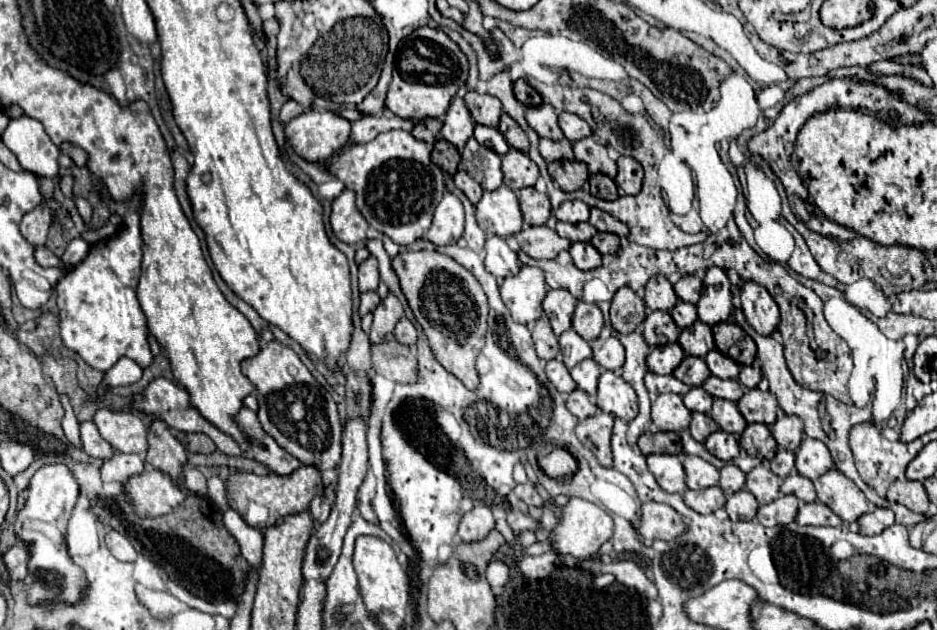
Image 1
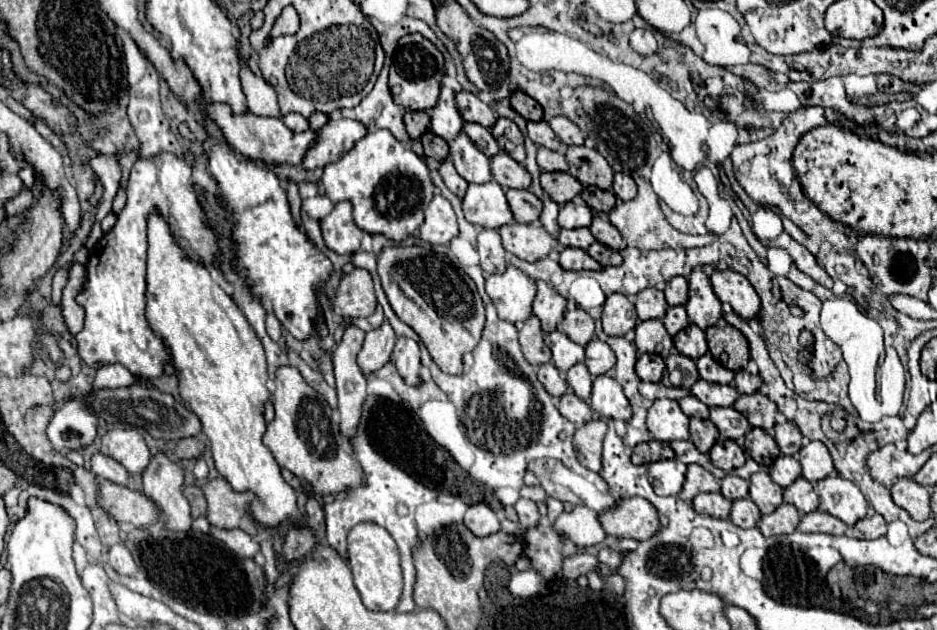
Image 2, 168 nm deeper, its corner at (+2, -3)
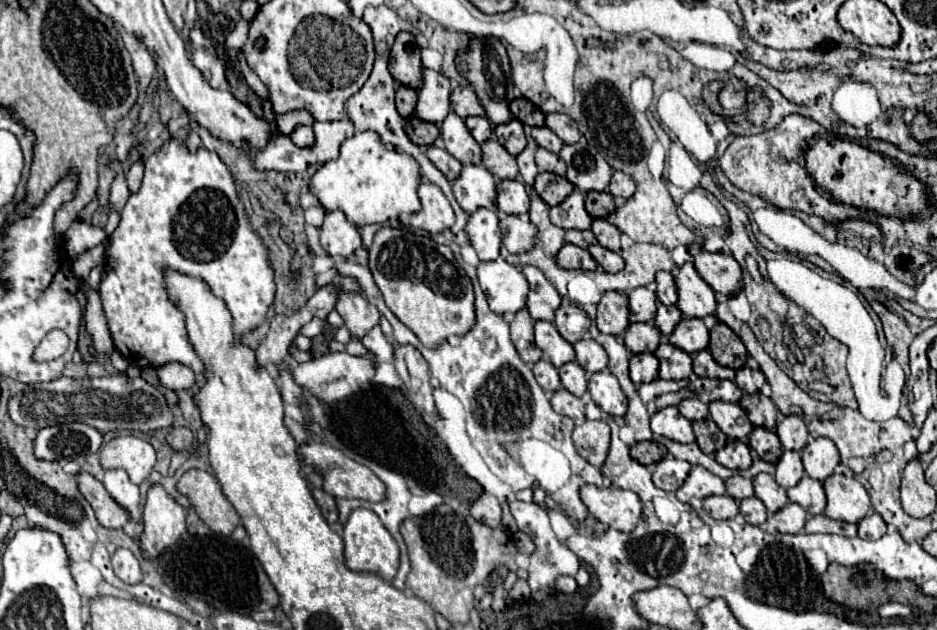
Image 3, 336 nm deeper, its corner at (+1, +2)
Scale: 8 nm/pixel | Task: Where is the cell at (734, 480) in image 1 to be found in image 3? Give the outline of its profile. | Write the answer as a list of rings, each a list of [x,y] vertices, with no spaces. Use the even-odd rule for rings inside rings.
[[[739,474],[731,476],[729,480],[725,480],[725,486],[727,486],[727,494],[733,496],[735,500],[743,500],[743,498],[753,496],[753,484],[751,484],[751,480],[743,478]]]

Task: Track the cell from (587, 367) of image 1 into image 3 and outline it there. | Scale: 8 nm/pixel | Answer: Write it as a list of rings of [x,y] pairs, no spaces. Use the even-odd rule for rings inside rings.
[[[567,362],[559,368],[559,376],[563,382],[563,388],[573,392],[575,396],[583,396],[587,392],[587,376],[585,370],[577,362]]]

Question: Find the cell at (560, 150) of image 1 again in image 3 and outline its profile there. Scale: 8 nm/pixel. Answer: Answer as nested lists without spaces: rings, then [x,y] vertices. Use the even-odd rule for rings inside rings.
[[[539,148],[537,154],[535,154],[535,162],[537,162],[537,166],[539,166],[541,172],[553,172],[553,174],[565,176],[565,162],[555,152]]]

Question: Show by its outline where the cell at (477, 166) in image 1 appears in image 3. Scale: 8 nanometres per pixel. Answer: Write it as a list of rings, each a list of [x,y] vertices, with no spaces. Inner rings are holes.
[[[451,110],[449,116],[441,124],[441,138],[451,156],[455,156],[463,166],[465,164],[481,164],[481,146],[471,136],[465,122]]]

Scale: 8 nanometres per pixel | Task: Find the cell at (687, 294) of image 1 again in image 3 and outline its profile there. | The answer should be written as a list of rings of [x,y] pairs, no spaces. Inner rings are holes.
[[[657,272],[657,298],[665,306],[671,306],[677,302],[677,284],[671,272]]]

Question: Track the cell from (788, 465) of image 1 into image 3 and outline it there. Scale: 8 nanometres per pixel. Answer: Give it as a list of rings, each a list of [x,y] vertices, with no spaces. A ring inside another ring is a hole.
[[[785,450],[777,462],[777,472],[775,472],[775,480],[779,486],[783,488],[791,488],[795,486],[801,476],[803,476],[803,462],[801,462],[801,454],[799,452],[791,452]]]

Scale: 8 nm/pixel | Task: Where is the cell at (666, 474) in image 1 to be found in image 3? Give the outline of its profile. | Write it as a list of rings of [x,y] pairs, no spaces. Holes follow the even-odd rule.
[[[667,456],[667,458],[659,460],[653,468],[653,484],[661,490],[667,490],[667,492],[677,490],[685,482],[689,470],[691,470],[689,462]]]

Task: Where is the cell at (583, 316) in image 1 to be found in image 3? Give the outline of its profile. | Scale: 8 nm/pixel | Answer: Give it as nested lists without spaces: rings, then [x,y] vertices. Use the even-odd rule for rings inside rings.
[[[563,300],[563,304],[555,312],[555,326],[557,326],[559,334],[565,340],[569,340],[571,344],[575,344],[577,340],[581,340],[581,338],[587,336],[591,320],[589,320],[589,316],[587,316],[585,310],[581,310],[575,304]]]

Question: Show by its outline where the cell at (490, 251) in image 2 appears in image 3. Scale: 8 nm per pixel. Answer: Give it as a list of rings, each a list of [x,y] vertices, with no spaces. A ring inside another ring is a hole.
[[[479,208],[477,212],[473,212],[469,216],[465,232],[469,234],[469,240],[477,250],[481,262],[493,262],[499,258],[501,230],[499,230],[499,218],[493,210]]]

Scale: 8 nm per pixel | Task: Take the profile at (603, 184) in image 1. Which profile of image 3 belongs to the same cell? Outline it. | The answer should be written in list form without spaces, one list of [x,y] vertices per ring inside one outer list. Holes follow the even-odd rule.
[[[587,192],[585,208],[593,218],[605,218],[615,210],[615,200],[609,192]]]

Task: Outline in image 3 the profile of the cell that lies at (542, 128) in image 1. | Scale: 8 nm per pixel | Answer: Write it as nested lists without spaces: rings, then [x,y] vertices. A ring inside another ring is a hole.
[[[537,126],[537,128],[533,128],[533,130],[531,130],[531,136],[537,140],[539,146],[543,146],[543,148],[547,148],[547,150],[551,150],[551,152],[559,152],[559,150],[563,148],[561,138],[559,138],[553,130],[549,130],[547,126]]]

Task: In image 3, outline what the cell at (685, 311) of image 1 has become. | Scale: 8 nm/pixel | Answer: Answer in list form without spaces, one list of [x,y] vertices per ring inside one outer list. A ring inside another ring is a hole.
[[[659,304],[659,310],[657,310],[657,316],[655,316],[655,326],[659,328],[661,334],[669,336],[673,332],[673,328],[679,324],[681,320],[681,310],[677,306],[663,306]]]

